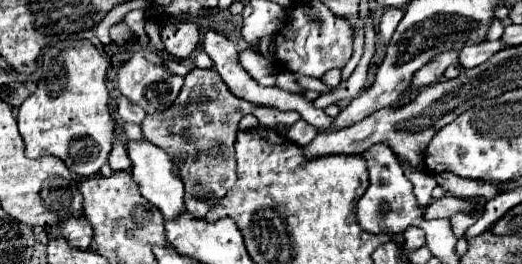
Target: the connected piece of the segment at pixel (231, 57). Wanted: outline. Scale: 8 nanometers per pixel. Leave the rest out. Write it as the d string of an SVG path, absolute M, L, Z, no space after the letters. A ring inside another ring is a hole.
M208 30L206 36L204 36L204 42L202 42L202 48L204 48L204 52L214 60L214 68L216 68L216 72L222 76L222 80L226 82L228 90L230 90L232 94L236 94L238 98L244 98L244 100L248 100L248 102L252 102L252 104L256 104L256 106L278 108L278 110L282 110L282 112L286 112L286 110L296 110L296 112L302 114L302 118L304 118L308 124L312 124L312 126L316 126L316 128L324 128L326 124L330 124L330 120L326 118L324 112L320 112L320 118L322 118L322 120L318 120L318 108L314 108L314 104L312 104L310 100L306 100L306 98L302 98L302 96L298 96L298 94L288 94L288 92L284 92L284 90L278 90L276 86L260 86L260 84L242 68L242 64L240 64L240 60L238 60L238 48L236 48L236 44L234 44L232 40L228 40L226 36L222 36L222 34L214 32L214 30Z

